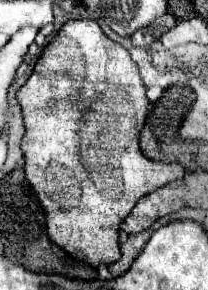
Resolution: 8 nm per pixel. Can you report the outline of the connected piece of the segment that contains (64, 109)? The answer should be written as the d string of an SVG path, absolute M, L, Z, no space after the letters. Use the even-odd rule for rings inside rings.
M68 21L44 47L30 79L16 91L16 99L26 129L20 145L26 161L24 173L46 213L46 233L50 241L90 267L116 263L120 259L120 223L128 217L138 199L184 177L182 165L150 161L138 147L138 135L148 113L148 99L136 63L122 45L102 33L96 21ZM106 97L118 97L122 105L94 105L94 101L106 101Z

